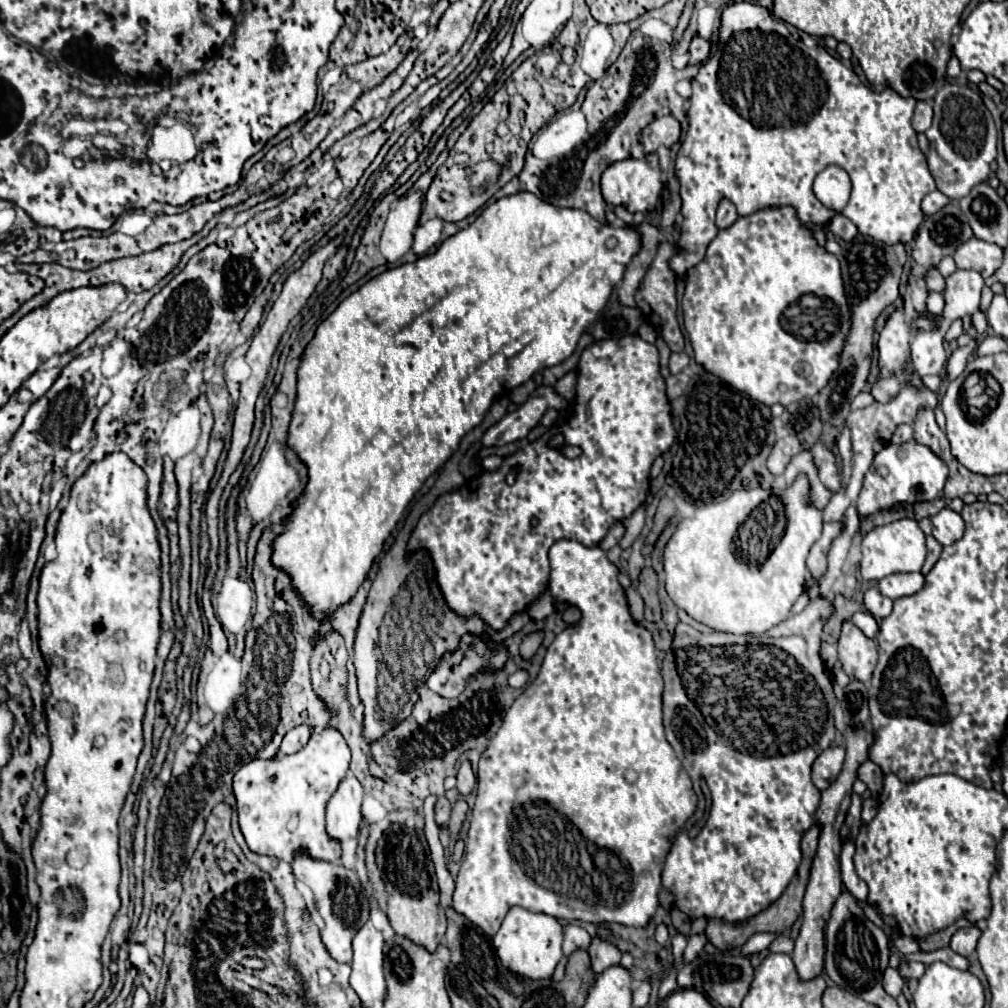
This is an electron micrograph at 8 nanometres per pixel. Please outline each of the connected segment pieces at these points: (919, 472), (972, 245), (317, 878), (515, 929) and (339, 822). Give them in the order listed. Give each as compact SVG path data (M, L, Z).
M907 441L901 445L889 443L875 455L871 469L865 475L865 483L857 499L857 513L861 519L867 519L877 511L889 511L895 509L897 505L915 505L933 501L941 495L945 479L947 465L929 447L919 445L915 441Z
M977 237L969 239L955 251L955 263L959 269L973 269L983 275L983 279L995 275L1003 263L1003 249L999 245L981 241Z
M299 853L295 857L293 873L297 879L301 879L313 891L315 907L325 921L325 929L321 931L321 937L323 937L323 943L325 943L329 955L339 963L349 963L353 957L351 939L363 927L363 923L369 919L369 901L363 897L363 893L359 889L357 873L343 865L337 865L337 863L313 859L307 853Z
M511 907L503 919L499 933L493 937L495 951L501 963L529 979L551 979L555 967L561 961L561 945L563 945L563 929L555 917L543 913L531 913L523 907Z
M351 773L339 783L327 805L327 833L339 843L351 841L359 835L363 787Z

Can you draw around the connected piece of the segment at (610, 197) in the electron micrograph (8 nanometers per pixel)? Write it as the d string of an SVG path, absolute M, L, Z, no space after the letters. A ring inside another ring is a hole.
M657 153L645 155L645 159L623 159L609 165L601 177L601 191L603 199L609 205L623 205L629 213L649 213L653 211L665 197L667 185L661 181L661 167Z

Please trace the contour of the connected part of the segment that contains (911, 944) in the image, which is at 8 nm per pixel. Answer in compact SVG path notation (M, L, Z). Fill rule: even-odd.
M903 935L895 941L895 947L897 947L897 951L903 953L903 955L907 955L907 953L917 953L917 951L919 951L917 941L915 941L913 937L903 937Z

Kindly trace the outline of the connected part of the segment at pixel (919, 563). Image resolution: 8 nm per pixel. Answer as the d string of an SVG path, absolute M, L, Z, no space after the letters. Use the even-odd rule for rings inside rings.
M901 519L893 521L889 525L879 525L873 527L865 537L863 537L863 559L861 559L861 575L867 581L879 581L887 575L893 573L915 573L921 571L925 557L927 557L927 547L925 547L925 535L919 529L917 521L911 519Z

